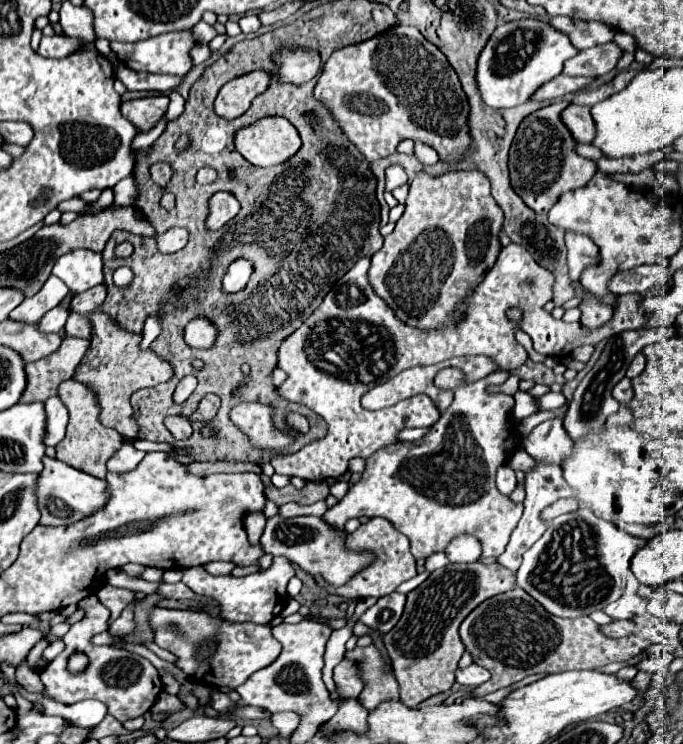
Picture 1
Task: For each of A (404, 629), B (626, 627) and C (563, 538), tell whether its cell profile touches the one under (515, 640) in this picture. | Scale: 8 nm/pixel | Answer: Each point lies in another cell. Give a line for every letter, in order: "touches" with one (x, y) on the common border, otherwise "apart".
A: touches (474, 609)
B: touches (614, 637)
C: touches (545, 608)

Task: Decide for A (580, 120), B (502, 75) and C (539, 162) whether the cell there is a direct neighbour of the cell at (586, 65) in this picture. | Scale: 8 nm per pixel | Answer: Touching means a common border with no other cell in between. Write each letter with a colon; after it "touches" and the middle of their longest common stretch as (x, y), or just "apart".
A: apart
B: touches (567, 60)
C: apart

